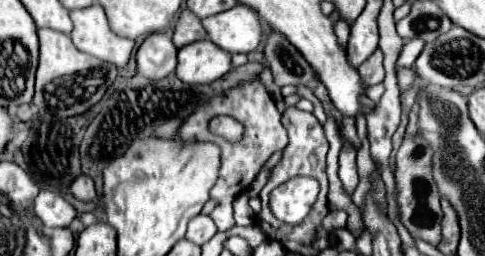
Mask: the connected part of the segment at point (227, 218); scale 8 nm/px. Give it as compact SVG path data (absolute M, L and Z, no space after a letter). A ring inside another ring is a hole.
M252 81L246 83L242 87L236 87L220 97L210 99L206 105L198 107L194 111L194 115L190 115L178 129L176 141L180 143L194 143L194 141L210 141L216 143L222 149L220 155L220 175L216 185L210 191L210 199L216 201L214 211L210 213L210 217L214 219L218 231L228 231L234 225L234 217L232 217L232 201L234 197L238 197L240 193L244 193L248 189L248 185L254 181L254 177L258 175L258 171L262 169L262 165L276 153L282 151L288 143L286 137L286 129L280 123L280 111L276 109L274 101L270 99L270 95L266 93L264 85L260 81ZM216 115L230 115L234 119L238 119L244 125L244 137L238 143L228 143L222 141L222 137L216 137L208 131L208 121Z

